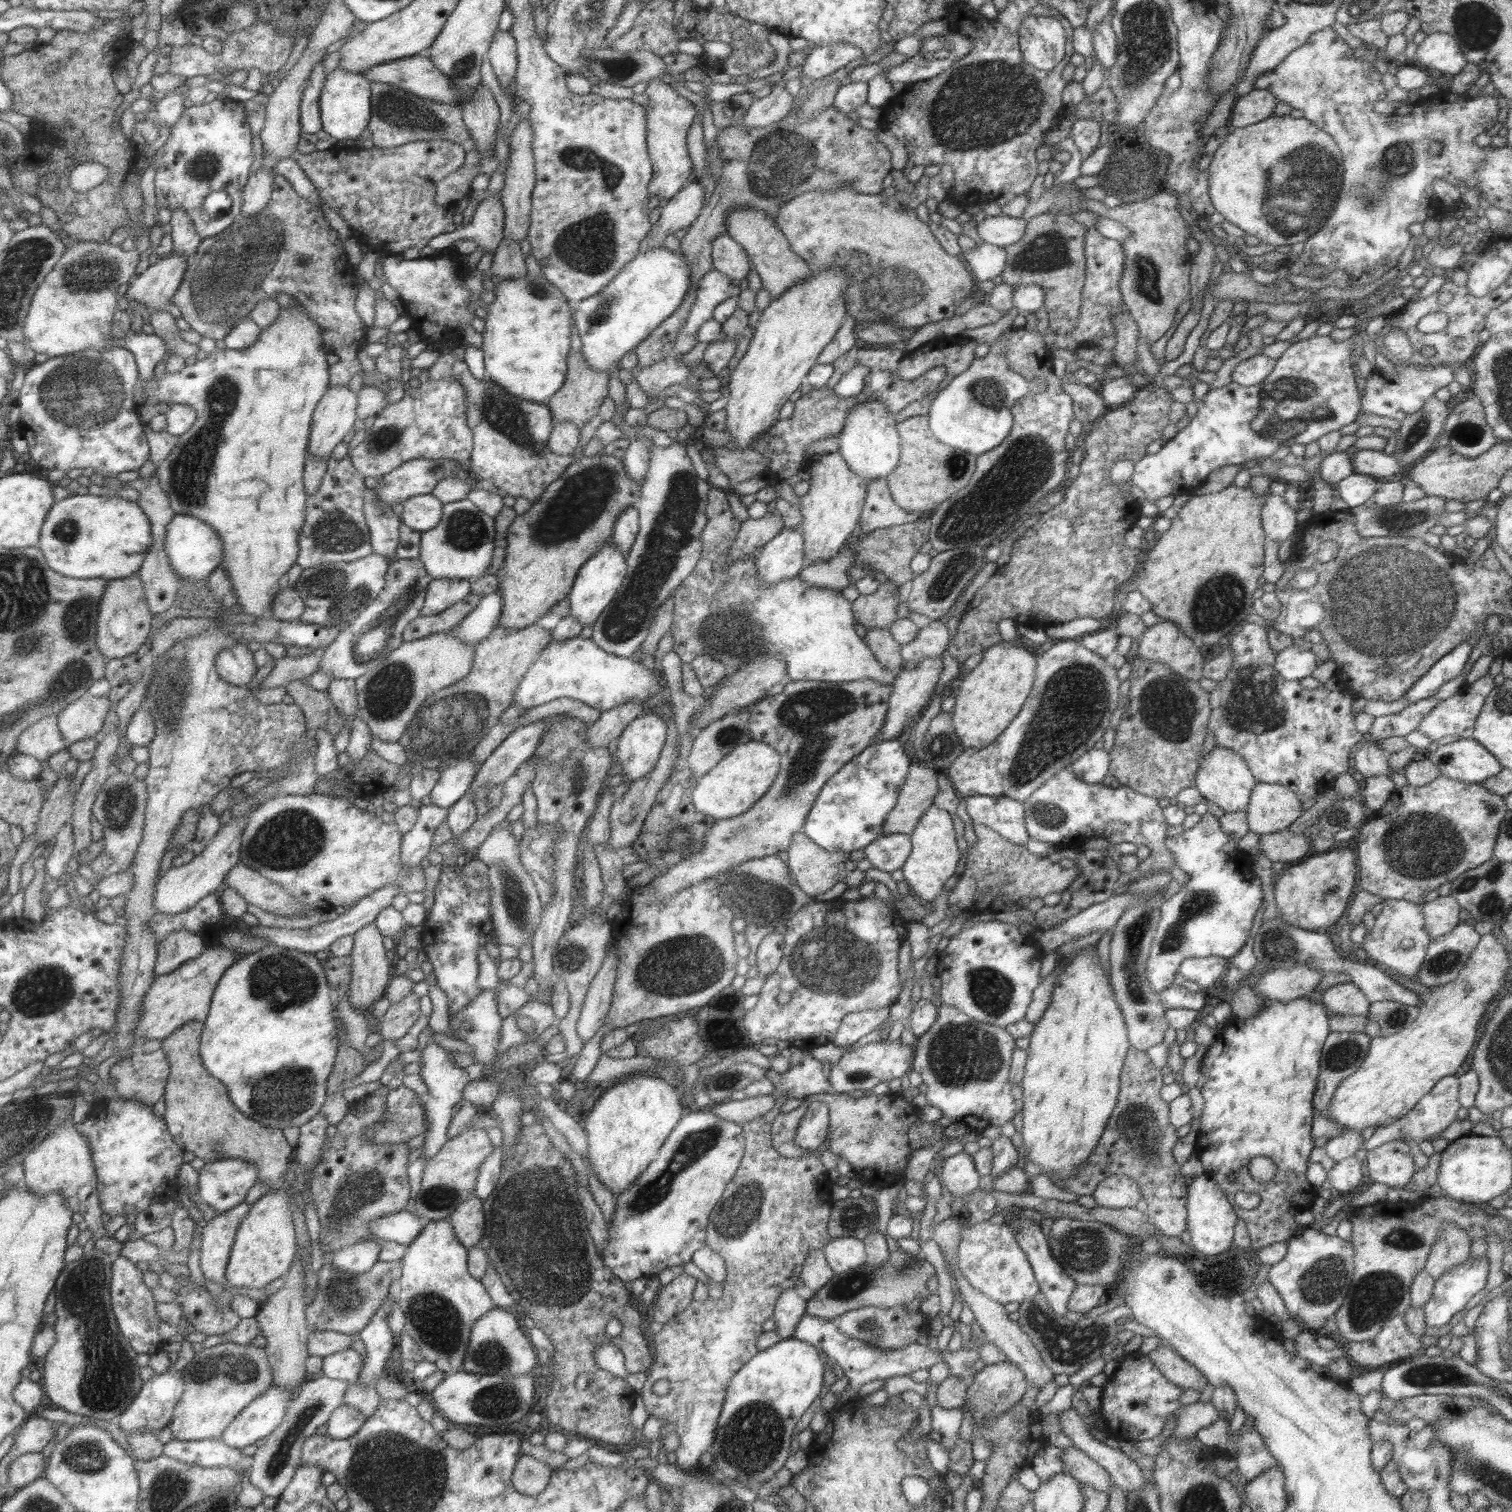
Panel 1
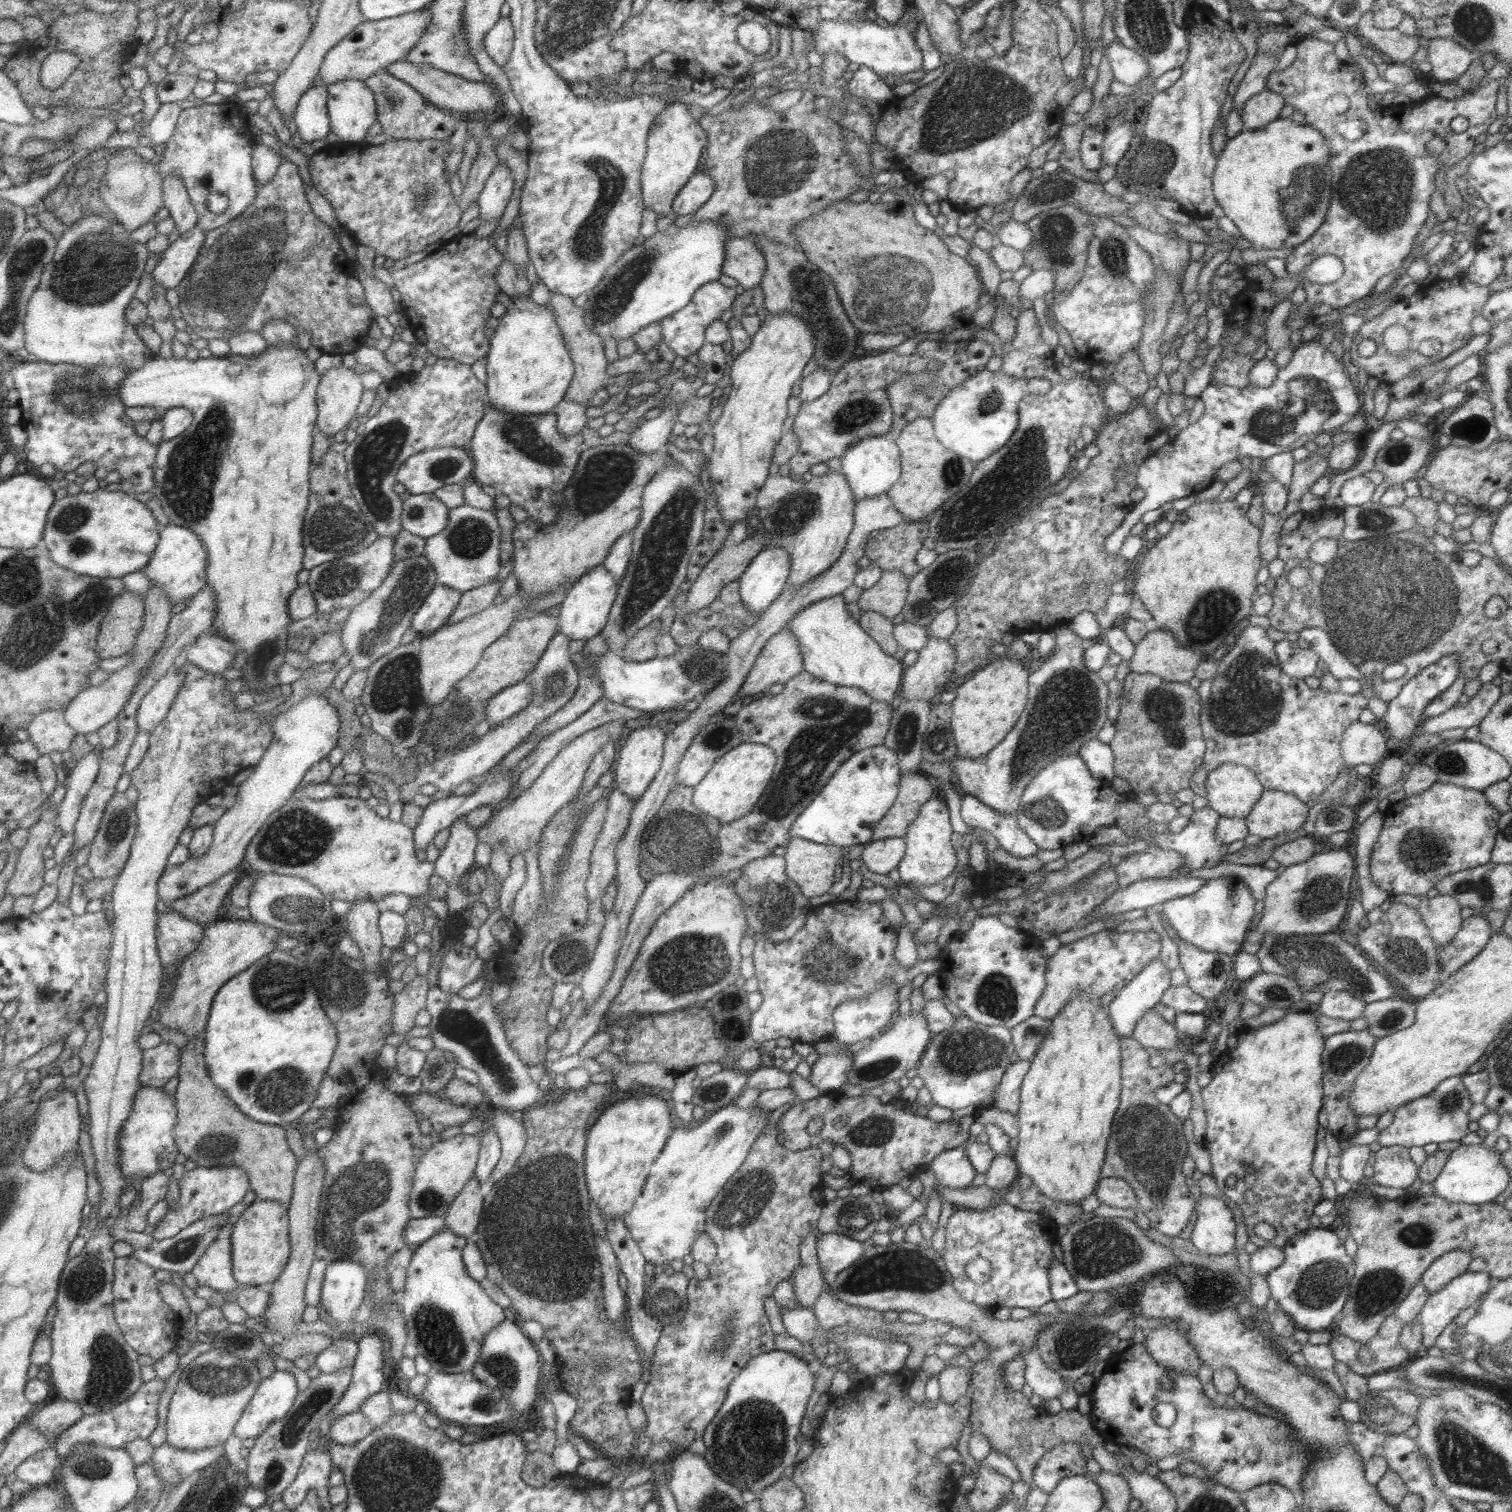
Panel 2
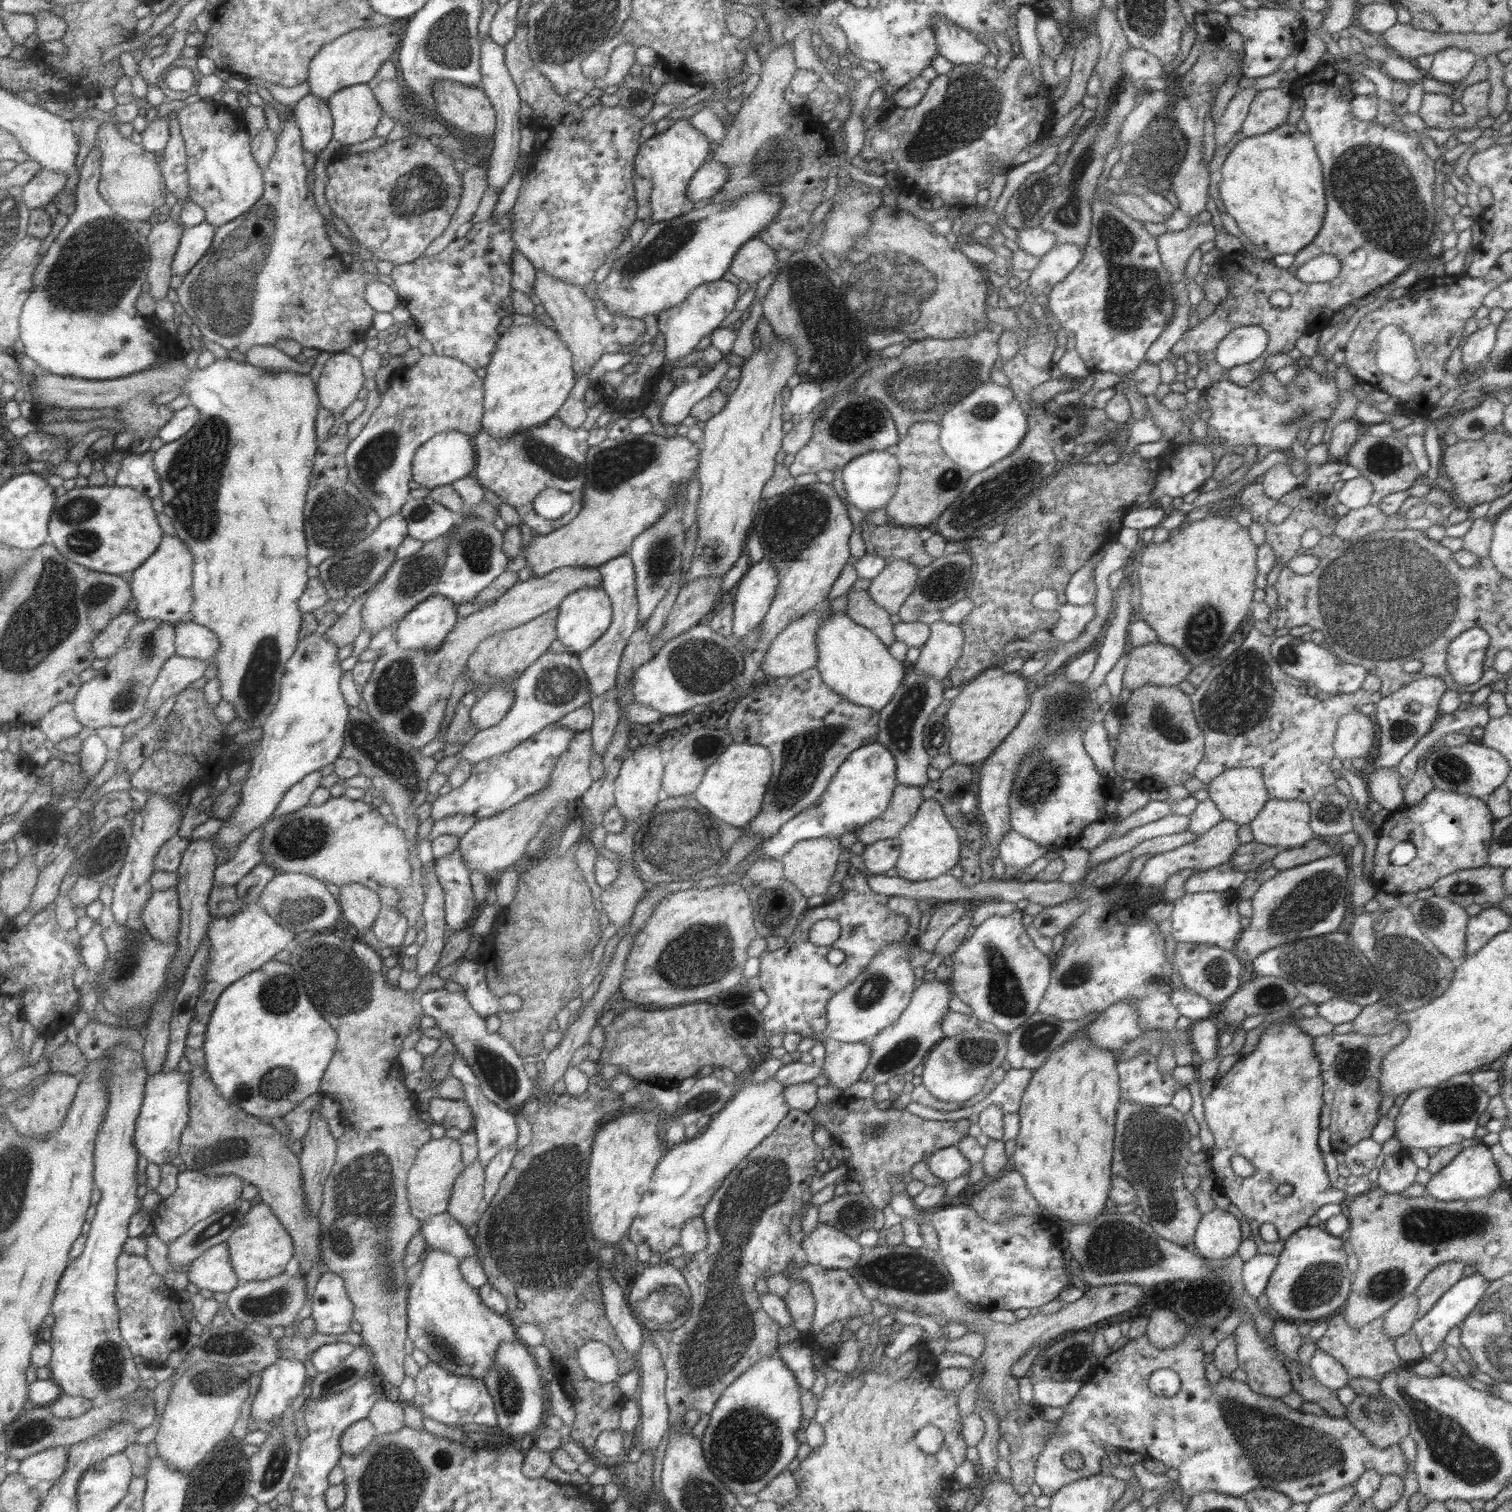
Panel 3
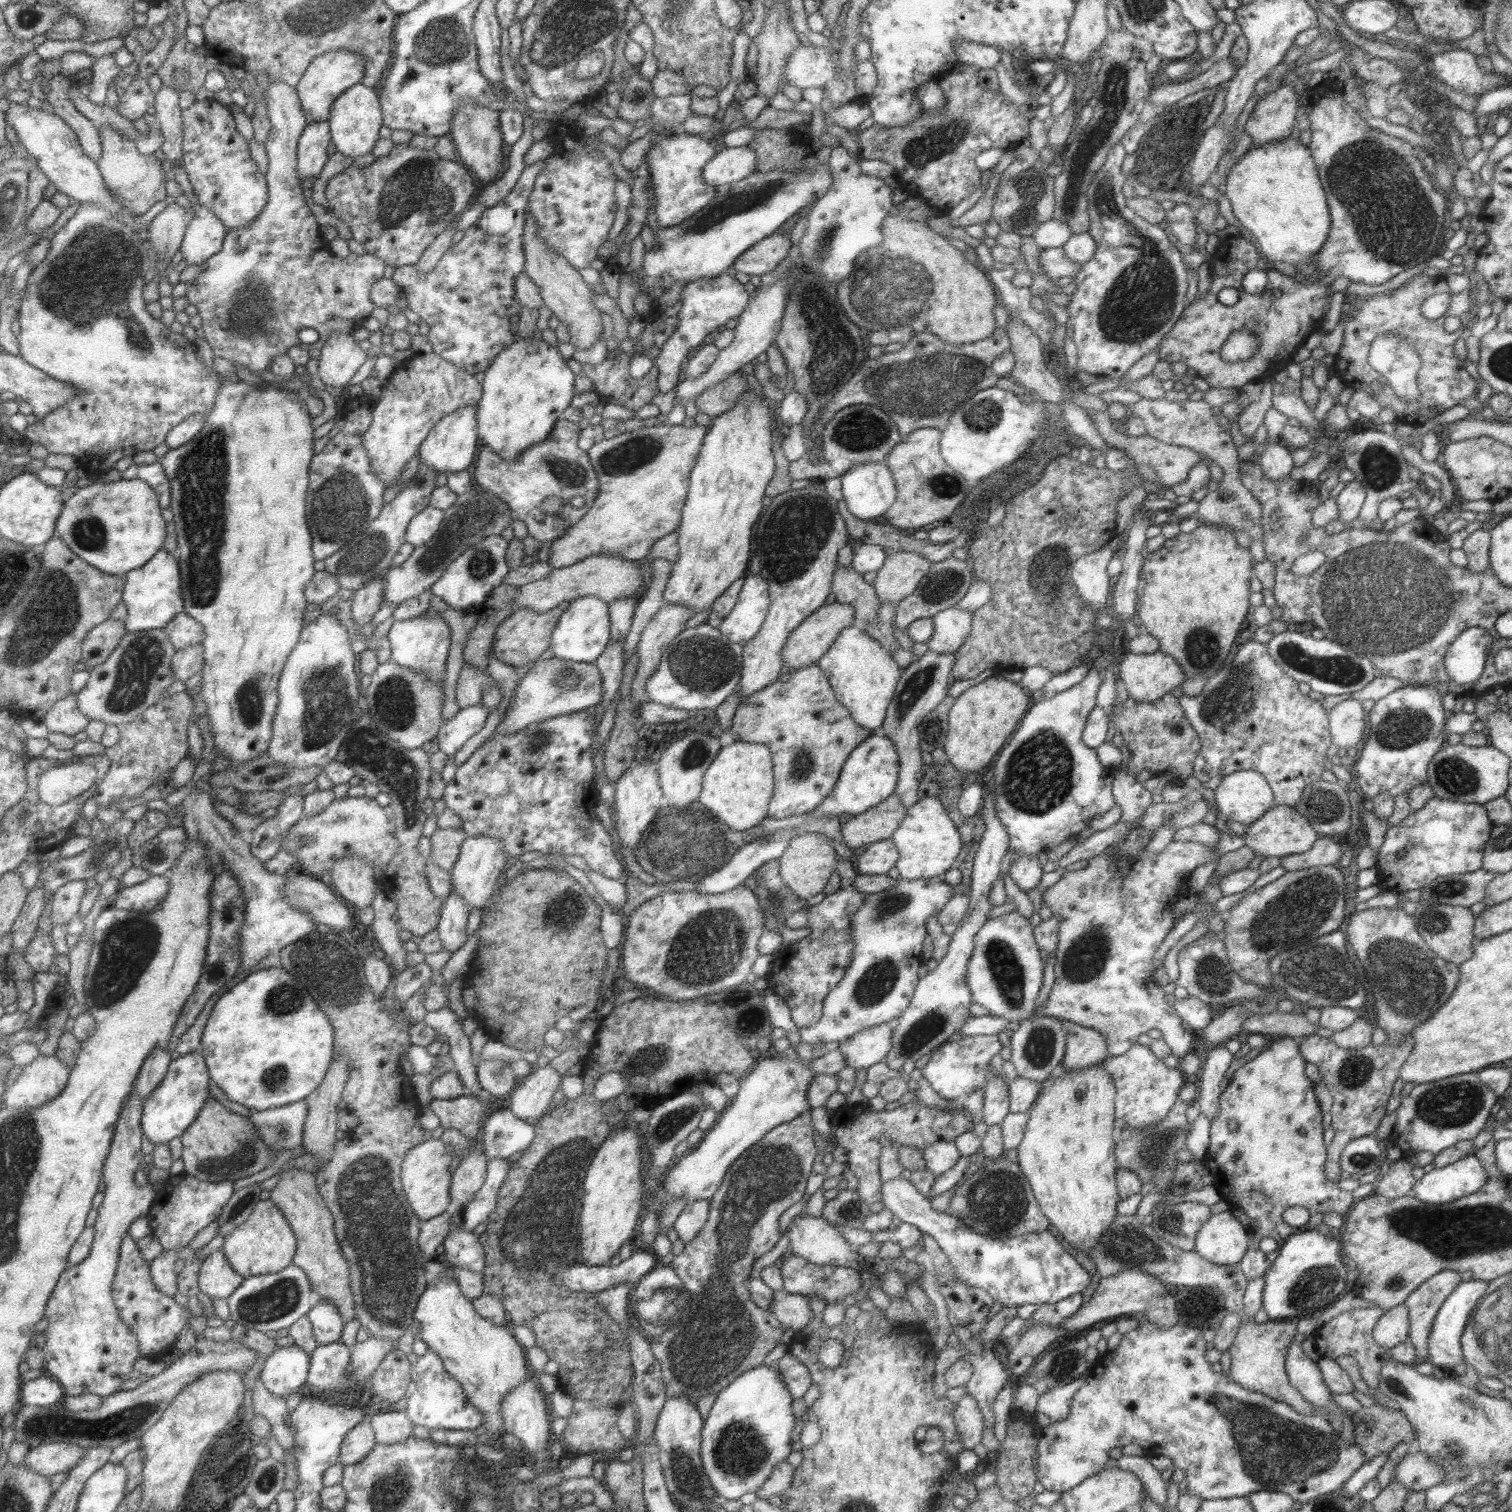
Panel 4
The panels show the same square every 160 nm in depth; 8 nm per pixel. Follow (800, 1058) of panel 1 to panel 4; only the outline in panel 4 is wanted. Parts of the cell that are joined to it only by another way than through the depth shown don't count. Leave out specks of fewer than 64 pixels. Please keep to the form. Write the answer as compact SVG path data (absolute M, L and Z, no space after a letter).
M893 1023L871 1027L848 1037L839 1044L847 1067L858 1071L878 1063L891 1050Z

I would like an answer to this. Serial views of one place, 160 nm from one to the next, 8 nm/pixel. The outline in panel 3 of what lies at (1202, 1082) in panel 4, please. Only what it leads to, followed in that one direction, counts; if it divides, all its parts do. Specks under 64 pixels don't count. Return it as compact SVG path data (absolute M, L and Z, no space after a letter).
M1195 1020L1187 1030L1190 1045L1199 1054L1201 1063L1220 1059L1220 1056L1217 1056L1219 1032L1211 1020Z

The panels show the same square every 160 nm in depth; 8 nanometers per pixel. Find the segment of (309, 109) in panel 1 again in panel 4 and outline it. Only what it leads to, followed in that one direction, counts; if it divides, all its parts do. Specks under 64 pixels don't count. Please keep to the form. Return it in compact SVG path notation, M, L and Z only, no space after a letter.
M313 122L302 134L299 153L299 174L302 179L321 177L328 164L329 146L332 142L331 122Z

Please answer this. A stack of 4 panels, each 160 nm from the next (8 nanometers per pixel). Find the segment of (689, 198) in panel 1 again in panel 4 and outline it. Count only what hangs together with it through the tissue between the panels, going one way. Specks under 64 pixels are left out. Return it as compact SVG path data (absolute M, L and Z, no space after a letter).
M737 146L715 153L703 166L701 179L709 187L733 186L755 173L756 156L752 148Z

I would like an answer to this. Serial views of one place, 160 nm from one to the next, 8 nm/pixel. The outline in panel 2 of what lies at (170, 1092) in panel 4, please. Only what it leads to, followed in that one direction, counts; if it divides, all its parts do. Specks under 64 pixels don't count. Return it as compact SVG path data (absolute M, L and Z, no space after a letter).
M143 1086L136 1094L132 1113L125 1121L121 1132L120 1167L126 1176L124 1188L131 1190L131 1182L136 1178L139 1182L155 1172L169 1173L171 1166L175 1166L180 1148L176 1144L174 1130L178 1121L176 1097L165 1093L163 1087Z

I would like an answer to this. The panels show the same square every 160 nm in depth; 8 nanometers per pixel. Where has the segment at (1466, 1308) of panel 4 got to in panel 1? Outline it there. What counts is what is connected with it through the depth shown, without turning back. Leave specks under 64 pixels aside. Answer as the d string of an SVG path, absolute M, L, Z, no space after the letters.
M1482 1255L1475 1258L1469 1256L1467 1260L1441 1273L1438 1276L1439 1278L1433 1282L1431 1296L1422 1306L1427 1326L1439 1328L1447 1324L1453 1314L1463 1309L1469 1298L1483 1290L1487 1280L1487 1272L1489 1272L1489 1262L1487 1261L1487 1256Z

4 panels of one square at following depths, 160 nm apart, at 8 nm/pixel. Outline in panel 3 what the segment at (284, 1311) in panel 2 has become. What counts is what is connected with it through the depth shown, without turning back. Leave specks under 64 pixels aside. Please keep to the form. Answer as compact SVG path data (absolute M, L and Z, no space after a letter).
M320 1103L311 1114L309 1129L302 1139L304 1150L300 1158L307 1194L308 1214L318 1216L324 1205L325 1183L338 1158L339 1140L333 1138L327 1118L319 1113Z

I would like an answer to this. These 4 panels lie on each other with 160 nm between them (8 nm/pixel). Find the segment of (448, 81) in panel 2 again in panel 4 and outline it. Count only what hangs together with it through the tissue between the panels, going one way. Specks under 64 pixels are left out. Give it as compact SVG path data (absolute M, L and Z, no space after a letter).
M464 102L464 105L457 109L456 116L452 118L448 136L452 141L456 158L469 167L477 176L480 185L495 182L495 175L502 169L501 144L504 143L497 112L490 110L489 107L477 106L475 102Z

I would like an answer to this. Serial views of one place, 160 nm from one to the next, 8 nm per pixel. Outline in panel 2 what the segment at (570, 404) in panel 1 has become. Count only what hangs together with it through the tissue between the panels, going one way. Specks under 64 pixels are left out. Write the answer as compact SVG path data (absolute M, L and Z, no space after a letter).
M550 292L550 301L547 306L552 310L553 318L562 332L562 339L574 368L572 379L563 393L562 400L570 400L587 407L589 406L588 400L593 393L605 387L608 363L603 356L603 338L593 334L592 330L585 327L582 308L575 307L571 298Z

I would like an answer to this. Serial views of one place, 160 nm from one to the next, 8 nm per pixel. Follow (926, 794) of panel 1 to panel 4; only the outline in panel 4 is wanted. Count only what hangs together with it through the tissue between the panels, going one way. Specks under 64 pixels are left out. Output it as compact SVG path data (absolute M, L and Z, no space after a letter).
M891 793L880 804L849 817L840 827L842 842L849 849L860 851L868 844L889 839L906 815L905 806L899 805L897 795Z

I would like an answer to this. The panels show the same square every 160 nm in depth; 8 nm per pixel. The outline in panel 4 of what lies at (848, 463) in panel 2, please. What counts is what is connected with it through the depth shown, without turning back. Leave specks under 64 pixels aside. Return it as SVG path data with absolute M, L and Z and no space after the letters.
M885 462L856 464L840 477L842 499L854 518L876 519L895 500L895 481Z

